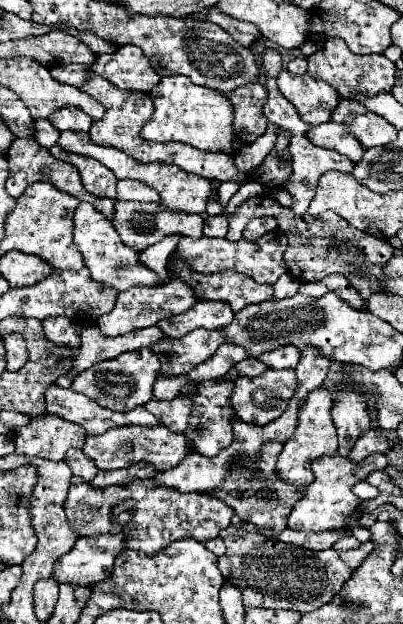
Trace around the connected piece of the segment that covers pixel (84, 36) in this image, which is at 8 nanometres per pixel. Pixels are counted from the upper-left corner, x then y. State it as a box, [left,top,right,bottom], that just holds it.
[78,31,118,55]

